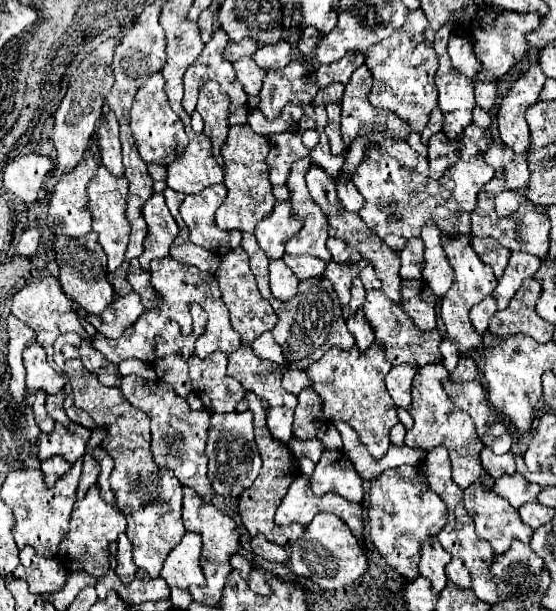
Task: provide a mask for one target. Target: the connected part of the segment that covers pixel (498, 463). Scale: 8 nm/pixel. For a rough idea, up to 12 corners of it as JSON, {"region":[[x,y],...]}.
{"region":[[484,449],[482,459],[494,479],[516,473],[512,453],[494,455]]}

